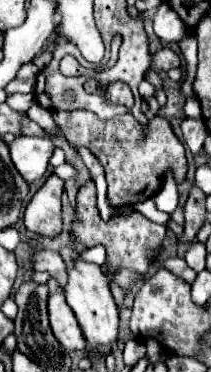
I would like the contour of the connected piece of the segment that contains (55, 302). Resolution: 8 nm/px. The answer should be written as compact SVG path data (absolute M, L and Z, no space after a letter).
M63 292L51 294L49 296L49 320L51 320L51 330L55 338L63 344L65 350L85 350L87 342L85 336L73 316L73 310L69 308Z

